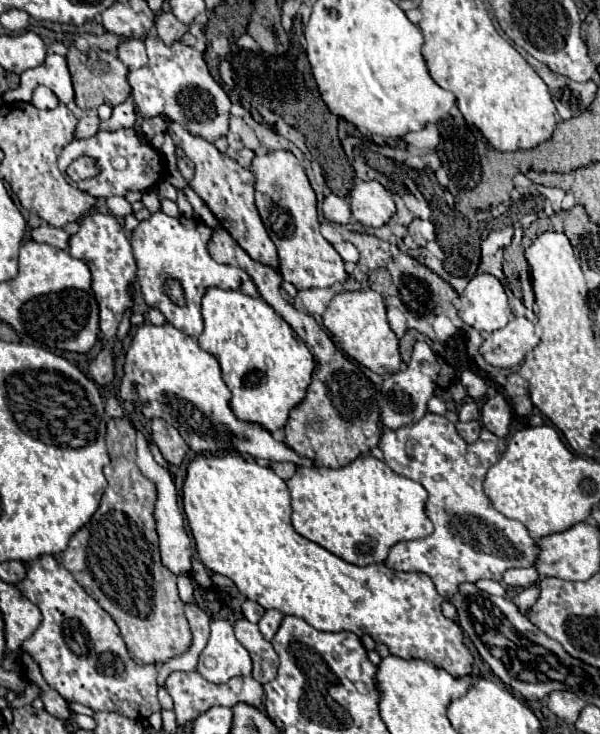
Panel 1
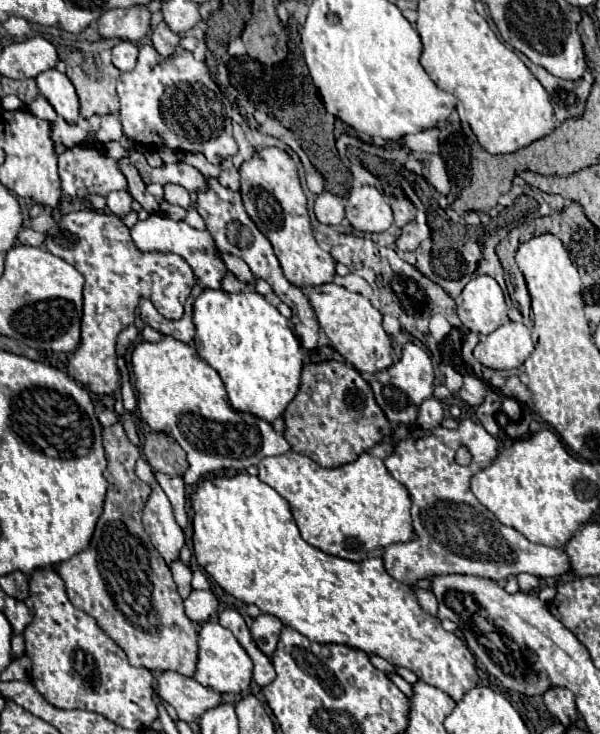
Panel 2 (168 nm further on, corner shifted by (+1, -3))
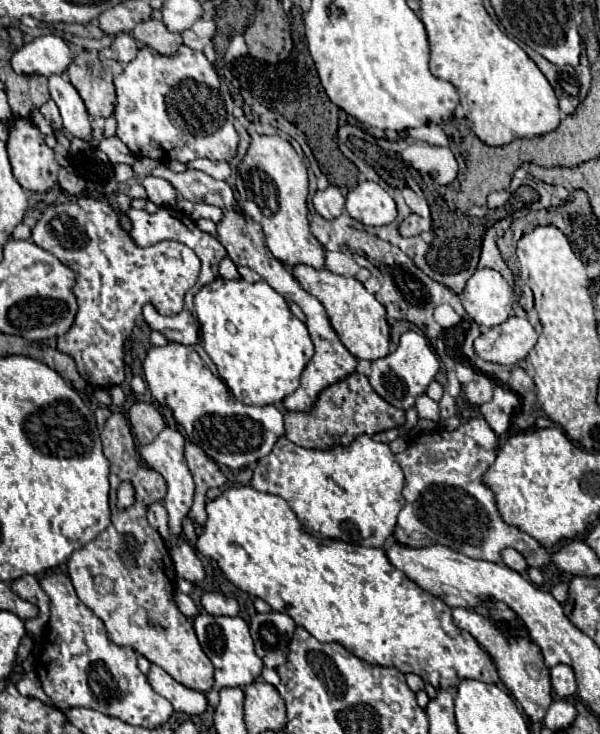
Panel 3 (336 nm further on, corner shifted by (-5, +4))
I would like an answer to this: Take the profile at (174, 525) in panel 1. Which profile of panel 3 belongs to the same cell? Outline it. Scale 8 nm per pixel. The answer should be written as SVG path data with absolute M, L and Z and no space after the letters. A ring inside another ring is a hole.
M162 503L150 505L150 509L148 509L148 521L150 521L150 525L164 537L164 541L166 541L168 547L176 543L176 541L170 537L170 533L168 533L168 515L166 515L166 509L164 509Z

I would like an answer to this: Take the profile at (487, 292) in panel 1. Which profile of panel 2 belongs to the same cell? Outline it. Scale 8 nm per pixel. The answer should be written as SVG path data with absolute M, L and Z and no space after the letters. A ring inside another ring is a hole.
M472 278L458 298L458 318L476 334L490 334L508 322L508 306L494 278Z

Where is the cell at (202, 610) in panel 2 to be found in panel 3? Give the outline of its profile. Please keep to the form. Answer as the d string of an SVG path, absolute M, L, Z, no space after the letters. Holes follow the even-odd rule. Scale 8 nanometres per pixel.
M178 589L172 593L172 601L176 603L176 607L186 615L186 617L194 617L194 615L198 615L200 613L200 609L198 609L198 605L188 597L188 595L184 595L184 593L180 593Z

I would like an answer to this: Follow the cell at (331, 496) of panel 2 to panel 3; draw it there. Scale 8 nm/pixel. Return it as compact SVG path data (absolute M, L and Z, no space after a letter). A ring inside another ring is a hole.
M368 435L356 437L350 445L334 445L324 451L304 449L290 443L286 437L280 437L270 455L258 461L250 485L262 493L272 493L286 499L306 533L320 539L338 539L364 547L382 547L394 533L396 517L404 507L404 473L400 465L394 461L394 455L386 443L376 443Z

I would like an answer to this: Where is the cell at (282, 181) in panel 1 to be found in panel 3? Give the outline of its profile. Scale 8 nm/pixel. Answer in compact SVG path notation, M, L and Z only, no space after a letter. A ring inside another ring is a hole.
M252 135L248 153L240 165L240 179L242 189L238 191L244 215L262 227L270 253L288 267L304 263L324 269L324 249L308 227L308 173L294 147L280 135Z

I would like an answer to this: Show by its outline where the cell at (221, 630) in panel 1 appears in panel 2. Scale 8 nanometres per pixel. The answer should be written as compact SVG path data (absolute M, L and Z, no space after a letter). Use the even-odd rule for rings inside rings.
M204 622L202 630L200 630L200 638L198 638L198 664L196 664L196 672L194 678L220 694L228 694L228 692L242 692L250 686L252 682L252 660L246 654L246 650L236 642L236 638L232 636L232 632L224 626L220 626L218 622Z

